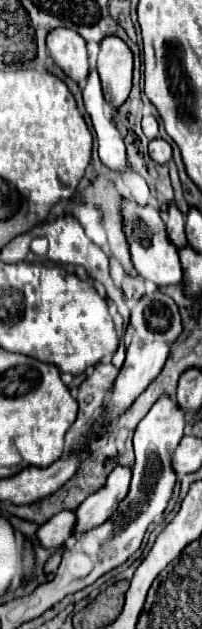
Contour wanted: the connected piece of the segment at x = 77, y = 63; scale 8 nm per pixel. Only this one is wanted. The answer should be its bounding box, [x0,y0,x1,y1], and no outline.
[47,28,89,84]

